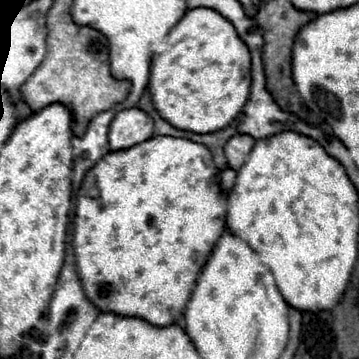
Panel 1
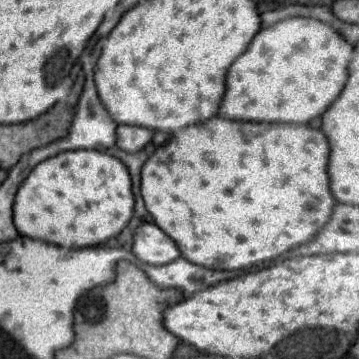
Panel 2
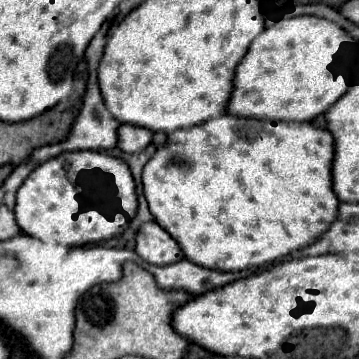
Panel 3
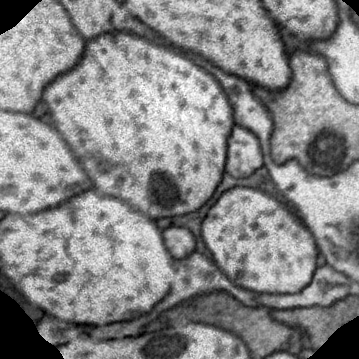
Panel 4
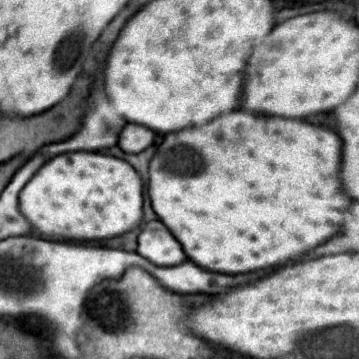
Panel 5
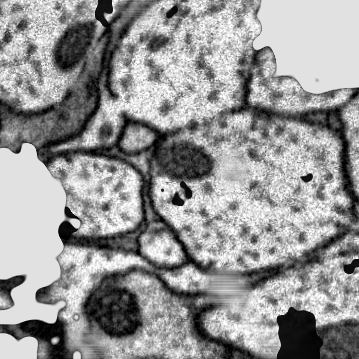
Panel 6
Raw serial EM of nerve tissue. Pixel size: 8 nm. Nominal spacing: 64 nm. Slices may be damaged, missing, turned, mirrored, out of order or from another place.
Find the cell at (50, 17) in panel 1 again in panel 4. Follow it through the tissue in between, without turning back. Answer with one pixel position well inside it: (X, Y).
(321, 129)

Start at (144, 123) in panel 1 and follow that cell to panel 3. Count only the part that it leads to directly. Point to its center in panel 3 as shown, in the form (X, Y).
(155, 244)

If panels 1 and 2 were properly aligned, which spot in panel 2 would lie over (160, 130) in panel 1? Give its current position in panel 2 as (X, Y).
(141, 216)

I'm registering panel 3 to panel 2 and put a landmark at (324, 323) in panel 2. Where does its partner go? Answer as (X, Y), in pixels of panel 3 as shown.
(324, 323)

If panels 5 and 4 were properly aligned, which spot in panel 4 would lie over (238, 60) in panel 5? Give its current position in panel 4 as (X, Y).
(51, 215)

